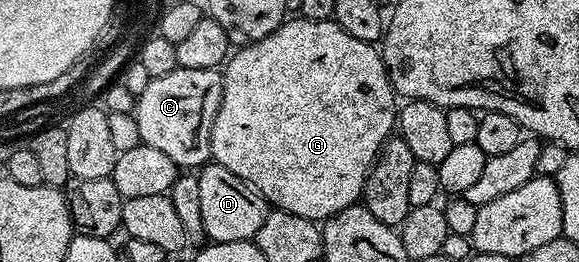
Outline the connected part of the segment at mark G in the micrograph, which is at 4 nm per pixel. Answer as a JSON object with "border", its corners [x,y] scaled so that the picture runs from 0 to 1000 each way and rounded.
{"border":[[[497,69],[466,130],[459,130],[459,145],[409,179],[385,248],[383,286],[383,389],[377,405],[377,435],[370,435],[370,481],[363,496],[366,611],[371,622],[390,634],[397,664],[411,664],[411,679],[418,679],[418,695],[425,695],[446,740],[453,740],[472,798],[515,817],[515,832],[558,847],[613,782],[627,752],[629,695],[636,683],[636,660],[641,656],[658,565],[679,515],[687,473],[687,370],[677,347],[677,317],[663,248],[658,187],[648,164],[611,145],[573,69],[563,80]]]}

